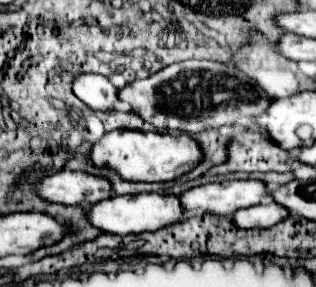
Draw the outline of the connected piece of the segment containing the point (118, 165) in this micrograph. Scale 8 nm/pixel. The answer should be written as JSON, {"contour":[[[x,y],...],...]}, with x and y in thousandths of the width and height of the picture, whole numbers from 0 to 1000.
{"contour":[[[358,453],[307,488],[269,537],[294,578],[339,585],[402,634],[541,634],[560,613],[611,592],[636,557],[636,523],[598,467],[560,481],[503,460],[440,453]]]}

